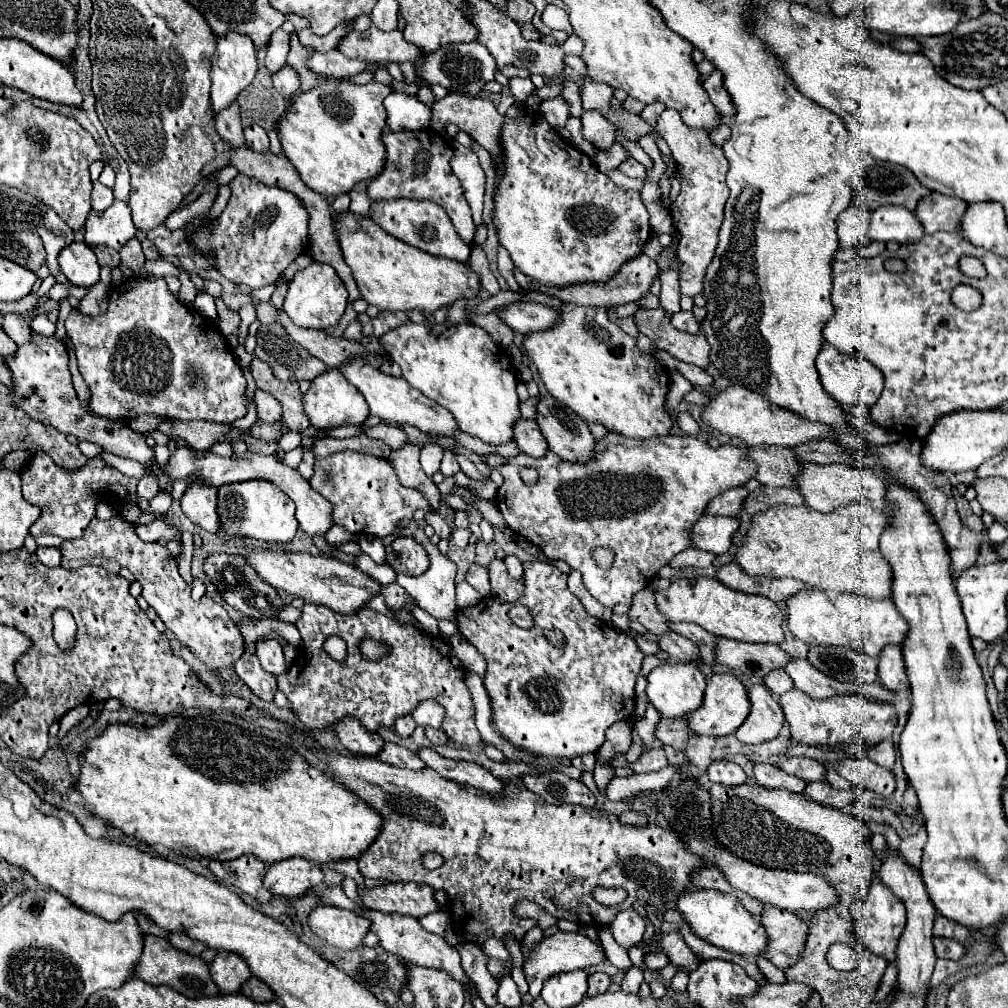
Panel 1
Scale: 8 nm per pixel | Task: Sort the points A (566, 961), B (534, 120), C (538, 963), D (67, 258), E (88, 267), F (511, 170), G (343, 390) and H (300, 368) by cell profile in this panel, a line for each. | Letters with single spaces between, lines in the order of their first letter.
A C
B F
D E
G
H

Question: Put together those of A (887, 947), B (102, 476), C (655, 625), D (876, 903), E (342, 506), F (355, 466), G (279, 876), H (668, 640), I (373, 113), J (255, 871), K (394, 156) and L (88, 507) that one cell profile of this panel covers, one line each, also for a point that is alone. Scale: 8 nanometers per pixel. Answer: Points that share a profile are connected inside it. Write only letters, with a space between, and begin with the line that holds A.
A D
B L
C
E F
G
H
I
J
K

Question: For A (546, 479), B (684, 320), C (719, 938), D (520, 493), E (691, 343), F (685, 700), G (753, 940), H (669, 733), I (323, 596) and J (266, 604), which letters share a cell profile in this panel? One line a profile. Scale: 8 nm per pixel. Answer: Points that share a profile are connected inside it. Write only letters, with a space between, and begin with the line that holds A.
A D
B
C G
E
F
H
I
J

